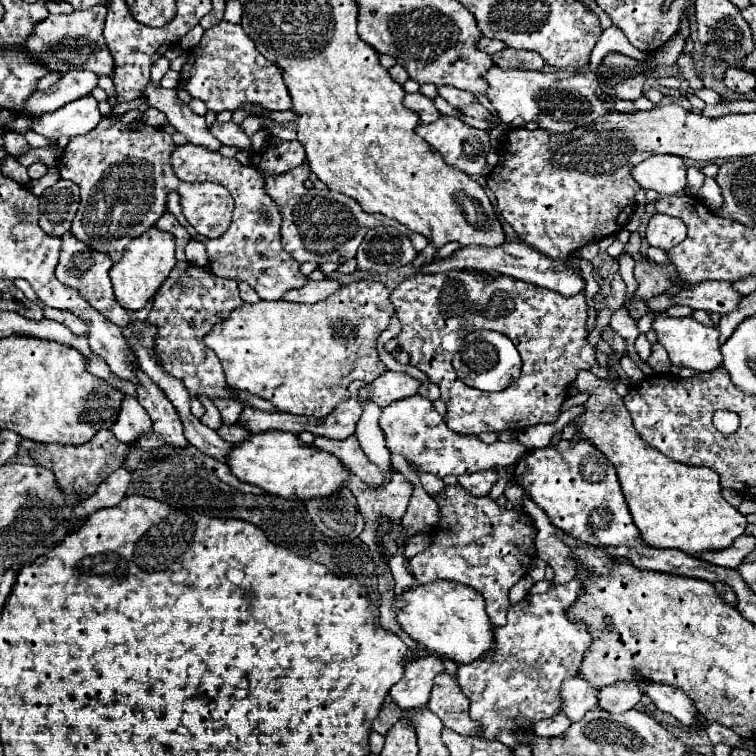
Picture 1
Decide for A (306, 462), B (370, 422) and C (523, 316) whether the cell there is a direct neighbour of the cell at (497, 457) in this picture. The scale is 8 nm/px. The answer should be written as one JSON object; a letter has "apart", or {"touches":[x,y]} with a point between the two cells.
{"A":"apart","B":{"touches":[383,432]},"C":{"touches":[457,432]}}

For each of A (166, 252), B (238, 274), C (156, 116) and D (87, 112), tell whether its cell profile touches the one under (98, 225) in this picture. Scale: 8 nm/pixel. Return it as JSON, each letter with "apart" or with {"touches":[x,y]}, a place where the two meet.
{"A":{"touches":[130,241]},"B":{"touches":[172,167]},"C":{"touches":[151,125]},"D":{"touches":[88,132]}}

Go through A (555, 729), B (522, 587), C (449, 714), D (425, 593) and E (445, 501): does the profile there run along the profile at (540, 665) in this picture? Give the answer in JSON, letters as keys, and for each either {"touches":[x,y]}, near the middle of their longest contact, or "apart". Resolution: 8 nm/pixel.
{"A":{"touches":[544,718]},"B":{"touches":[520,599]},"C":{"touches":[469,706]},"D":{"touches":[483,654]},"E":{"touches":[505,618]}}

